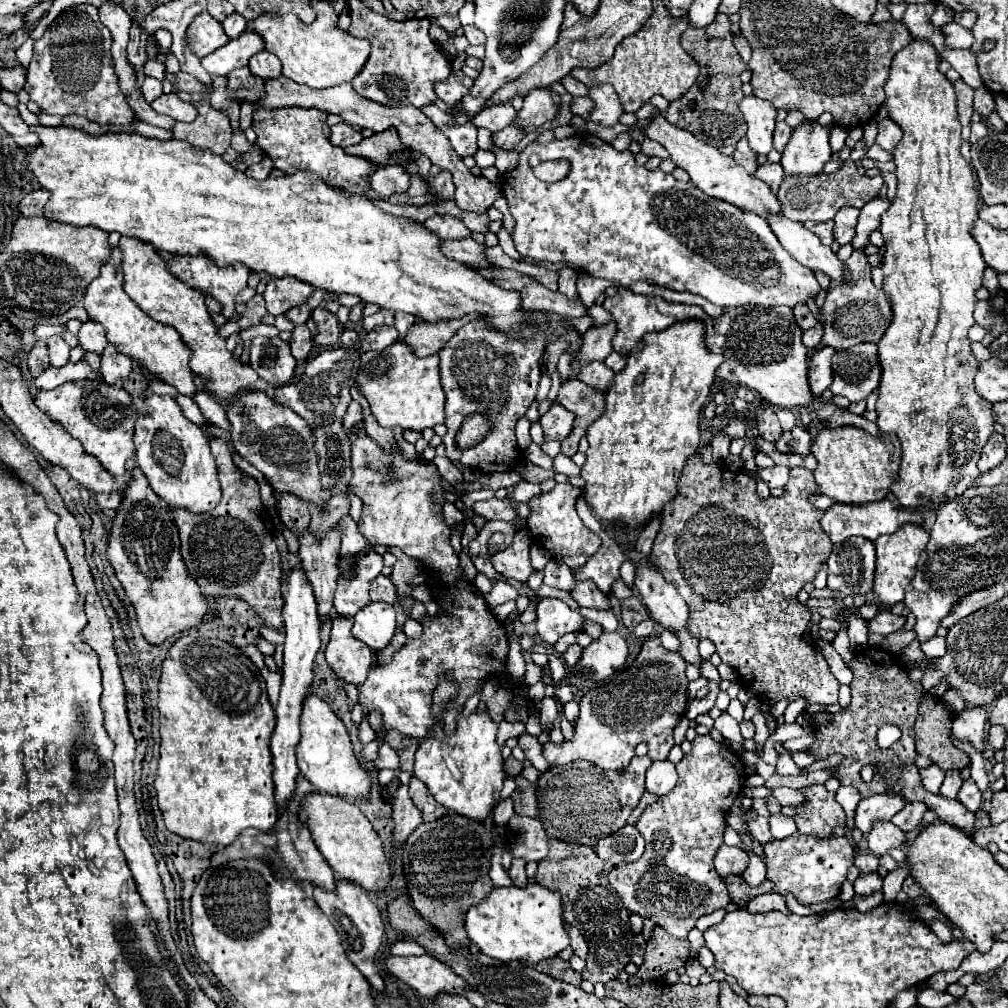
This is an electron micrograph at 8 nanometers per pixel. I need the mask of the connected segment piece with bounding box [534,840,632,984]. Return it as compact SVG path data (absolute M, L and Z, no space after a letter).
M550 840L550 852L544 860L538 862L538 872L534 880L554 892L560 892L562 896L562 908L564 918L572 926L576 926L586 942L590 946L586 956L586 968L582 972L584 978L596 982L610 982L614 980L630 962L630 950L632 950L632 930L628 922L628 910L622 904L618 892L610 888L610 882L606 880L606 872L610 872L614 866L606 864L598 858L596 850L590 846L574 846L560 840Z

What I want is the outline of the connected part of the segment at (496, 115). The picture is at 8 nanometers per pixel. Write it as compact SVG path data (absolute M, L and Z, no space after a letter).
M500 102L500 104L492 104L488 108L484 108L478 116L474 116L472 124L474 126L484 126L490 132L498 132L502 128L506 128L516 116L516 110L510 102Z

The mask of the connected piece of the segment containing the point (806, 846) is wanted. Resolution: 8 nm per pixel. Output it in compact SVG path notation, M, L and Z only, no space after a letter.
M792 834L782 840L772 840L768 844L762 844L766 864L766 880L774 884L774 892L780 896L792 894L800 904L804 906L820 906L824 902L830 902L840 894L840 888L846 880L846 874L850 866L854 864L852 846L846 838L832 836L830 840L822 840L816 836L802 836Z

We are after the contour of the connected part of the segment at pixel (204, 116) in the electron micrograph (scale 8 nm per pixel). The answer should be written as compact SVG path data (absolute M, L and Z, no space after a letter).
M204 92L204 98L194 102L198 118L190 124L178 122L172 128L174 138L186 140L198 148L210 148L214 154L224 154L230 148L232 126L226 114L214 110L208 100L210 92Z

